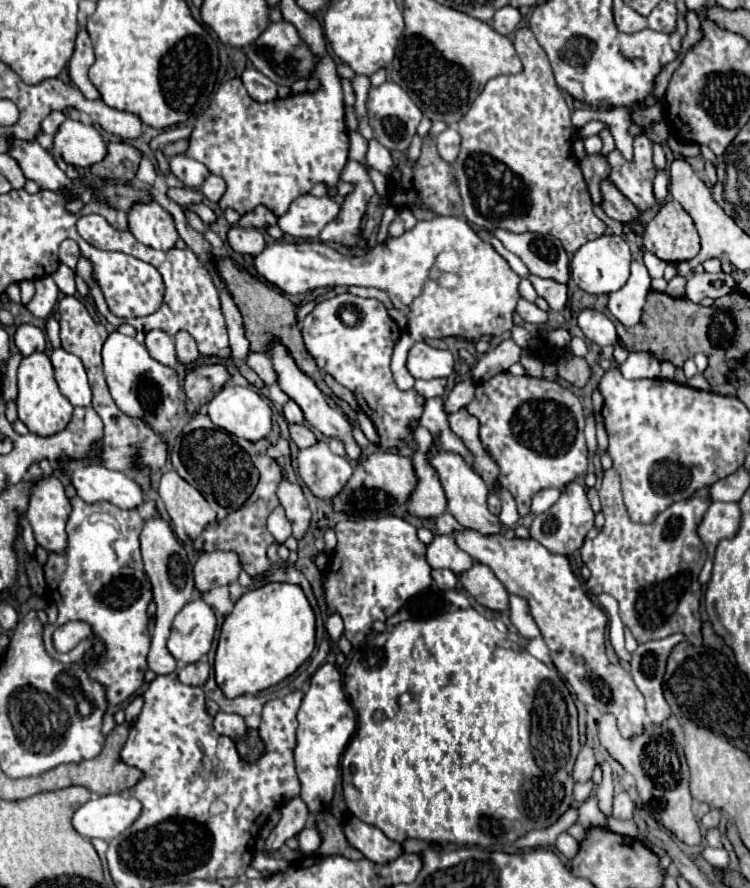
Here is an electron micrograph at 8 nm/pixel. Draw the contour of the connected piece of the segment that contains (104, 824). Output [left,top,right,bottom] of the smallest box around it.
[73,794,141,842]

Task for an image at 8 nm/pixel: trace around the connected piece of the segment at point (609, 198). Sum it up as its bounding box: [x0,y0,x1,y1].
[601,180,639,224]

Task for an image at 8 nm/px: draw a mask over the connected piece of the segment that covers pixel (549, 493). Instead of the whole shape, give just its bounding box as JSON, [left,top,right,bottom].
[531,488,561,514]

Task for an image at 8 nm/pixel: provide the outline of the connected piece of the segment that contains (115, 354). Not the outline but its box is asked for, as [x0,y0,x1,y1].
[103,330,181,436]

